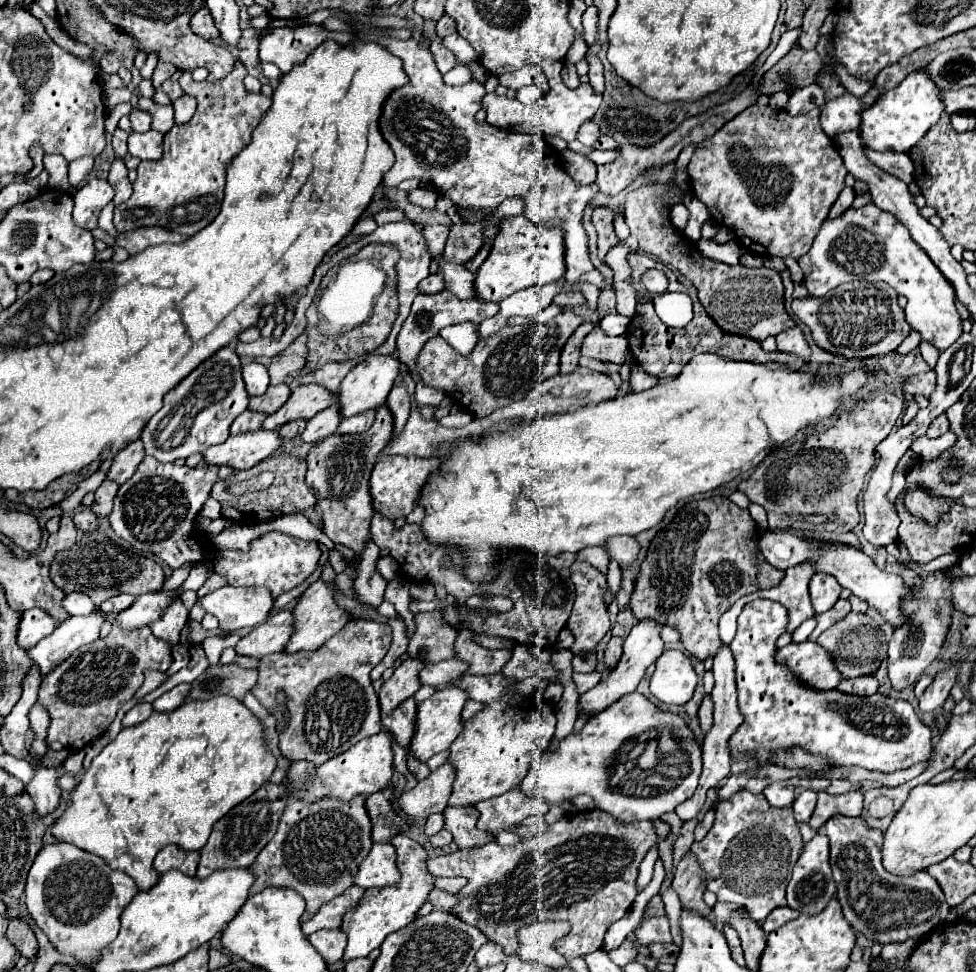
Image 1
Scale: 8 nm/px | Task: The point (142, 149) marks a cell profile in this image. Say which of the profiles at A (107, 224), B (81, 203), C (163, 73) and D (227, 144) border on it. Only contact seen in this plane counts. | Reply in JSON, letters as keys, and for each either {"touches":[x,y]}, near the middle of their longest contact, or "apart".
{"A":"apart","B":"apart","C":"apart","D":{"touches":[161,153]}}

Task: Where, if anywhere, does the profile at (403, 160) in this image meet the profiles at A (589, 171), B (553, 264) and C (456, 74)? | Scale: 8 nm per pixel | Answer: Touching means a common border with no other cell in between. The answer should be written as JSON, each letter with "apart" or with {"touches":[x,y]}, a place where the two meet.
{"A":{"touches":[574,180]},"B":{"touches":[563,236]},"C":{"touches":[454,84]}}

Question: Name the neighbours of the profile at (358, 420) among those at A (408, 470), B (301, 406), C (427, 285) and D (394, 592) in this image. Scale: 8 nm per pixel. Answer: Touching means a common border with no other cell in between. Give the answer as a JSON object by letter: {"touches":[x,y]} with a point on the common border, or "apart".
{"A":"apart","B":"apart","C":"apart","D":"apart"}

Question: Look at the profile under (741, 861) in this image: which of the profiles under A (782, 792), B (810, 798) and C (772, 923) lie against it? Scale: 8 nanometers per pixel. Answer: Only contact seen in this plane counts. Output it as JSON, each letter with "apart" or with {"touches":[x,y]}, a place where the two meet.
{"A":{"touches":[773,805]},"B":{"touches":[794,816]},"C":{"touches":[770,911]}}

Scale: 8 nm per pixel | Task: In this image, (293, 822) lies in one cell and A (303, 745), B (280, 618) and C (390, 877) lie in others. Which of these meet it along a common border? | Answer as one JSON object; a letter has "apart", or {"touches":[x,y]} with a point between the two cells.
{"A":"apart","B":"apart","C":{"touches":[360,862]}}

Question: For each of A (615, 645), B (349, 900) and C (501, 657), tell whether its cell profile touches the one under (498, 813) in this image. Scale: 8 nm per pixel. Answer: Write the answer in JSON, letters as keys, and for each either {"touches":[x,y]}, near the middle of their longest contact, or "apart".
{"A":"apart","B":"apart","C":"apart"}

